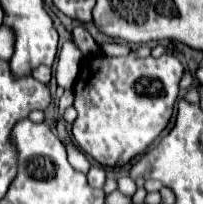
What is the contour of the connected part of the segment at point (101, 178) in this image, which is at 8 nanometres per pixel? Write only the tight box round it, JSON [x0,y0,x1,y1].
[87,166,105,188]

